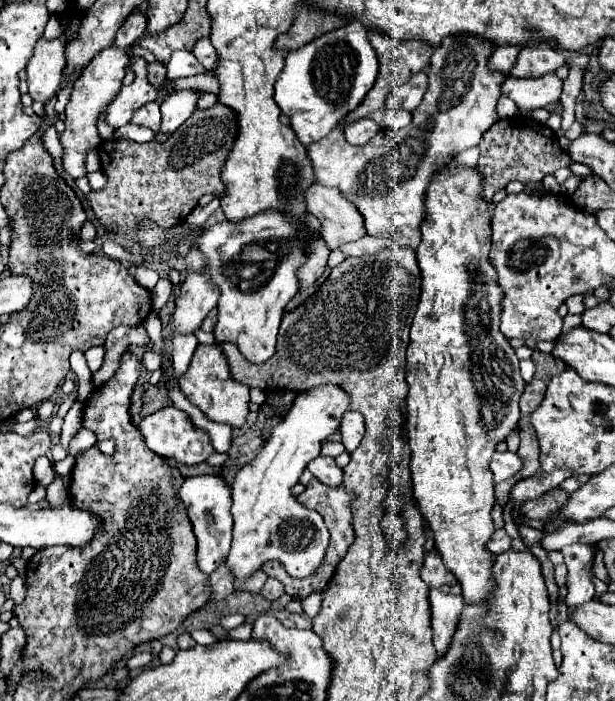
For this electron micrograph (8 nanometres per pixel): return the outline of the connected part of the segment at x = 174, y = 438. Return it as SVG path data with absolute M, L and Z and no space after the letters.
M173 405L163 407L163 409L159 409L159 411L151 413L151 415L147 415L147 417L139 423L139 431L143 433L145 443L147 443L147 447L149 447L153 453L157 453L157 455L161 455L161 457L167 457L167 459L173 459L175 463L197 465L197 463L205 461L205 459L213 453L209 435L207 435L203 429L195 427L193 421L191 421L191 417L189 417L185 411L181 411L181 409L173 407Z

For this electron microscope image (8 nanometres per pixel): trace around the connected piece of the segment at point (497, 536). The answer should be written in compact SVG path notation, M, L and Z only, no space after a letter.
M497 529L497 531L493 533L493 537L489 539L489 545L487 545L487 549L489 549L493 555L499 555L499 553L507 551L509 547L511 547L511 537L507 535L505 529Z

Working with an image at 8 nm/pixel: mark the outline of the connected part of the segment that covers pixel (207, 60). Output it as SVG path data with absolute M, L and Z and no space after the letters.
M205 37L205 39L201 39L201 41L197 41L197 45L195 45L195 57L197 57L197 61L205 67L205 69L215 69L217 67L217 63L219 63L219 53L215 51L215 47L211 45L211 41Z

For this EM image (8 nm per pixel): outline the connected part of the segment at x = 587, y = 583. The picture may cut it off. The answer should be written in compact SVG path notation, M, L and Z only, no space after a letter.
M569 545L561 549L565 557L565 565L569 569L567 577L567 607L575 609L593 599L595 589L591 583L591 567L593 567L593 549L591 545Z

